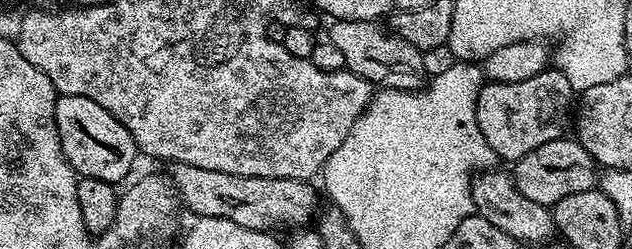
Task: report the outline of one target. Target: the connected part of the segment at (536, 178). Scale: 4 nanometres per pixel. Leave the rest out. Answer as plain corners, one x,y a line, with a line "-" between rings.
562,136
534,148
528,155
516,161
513,168
517,192
542,206
553,208
557,200
565,200
565,196
573,196
573,192
594,190
597,186
597,165
593,156
571,136

